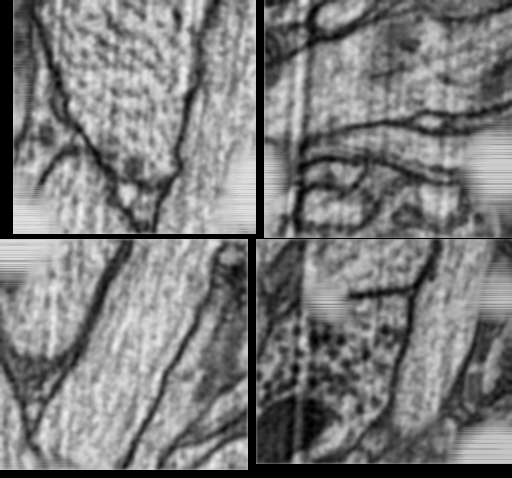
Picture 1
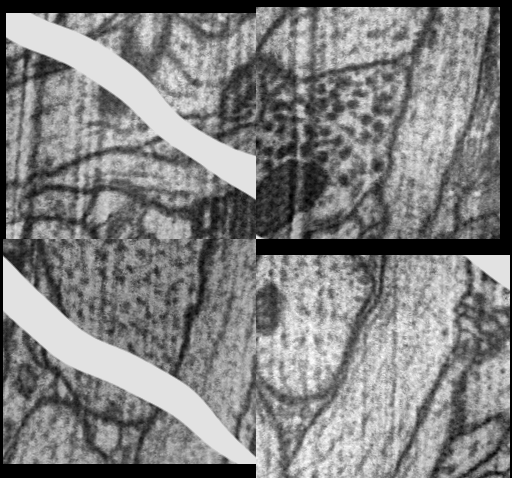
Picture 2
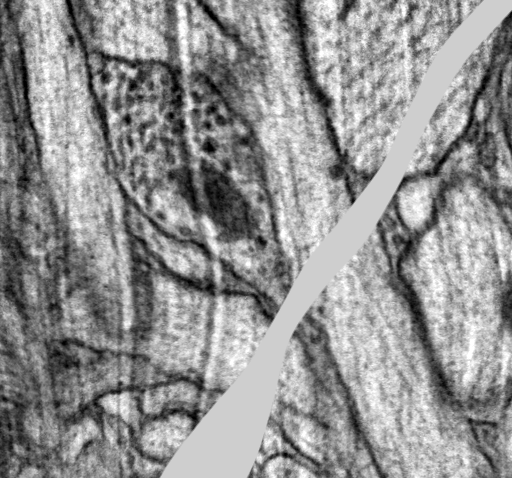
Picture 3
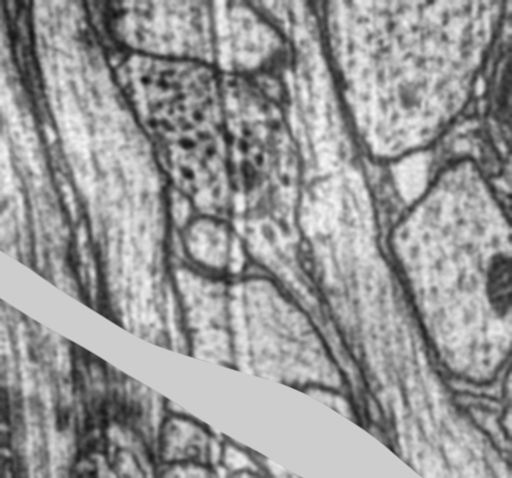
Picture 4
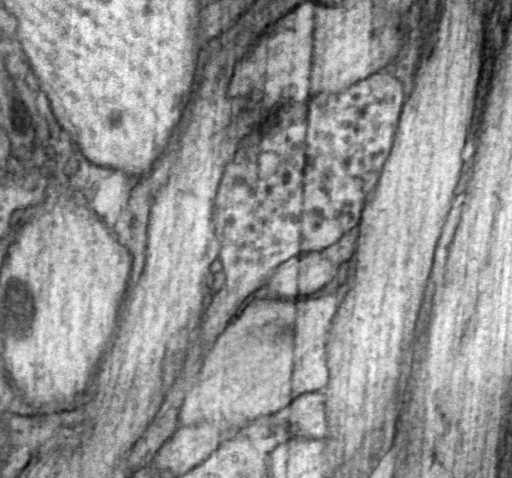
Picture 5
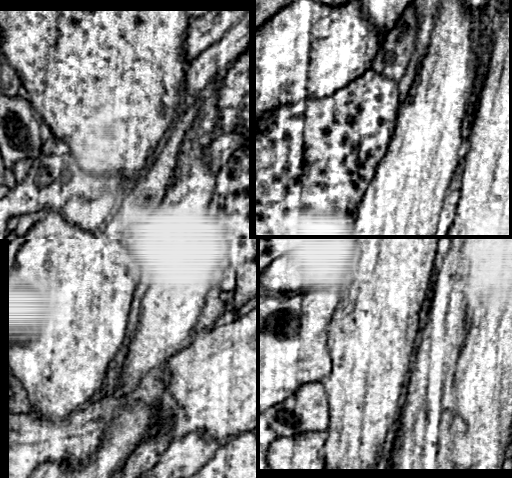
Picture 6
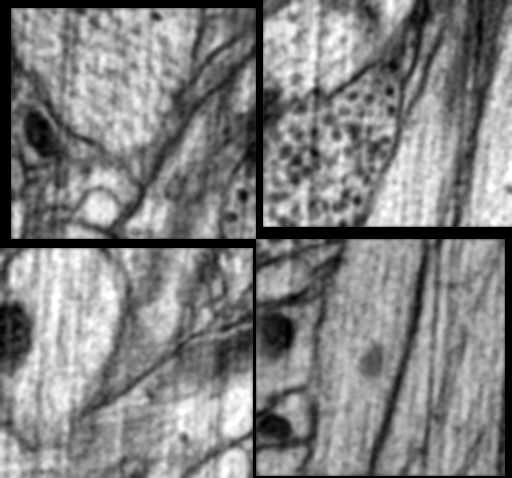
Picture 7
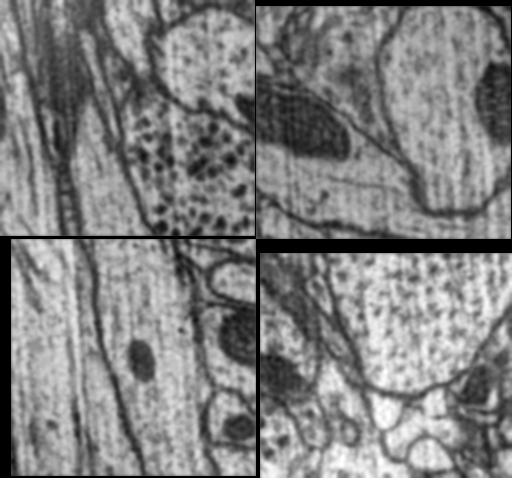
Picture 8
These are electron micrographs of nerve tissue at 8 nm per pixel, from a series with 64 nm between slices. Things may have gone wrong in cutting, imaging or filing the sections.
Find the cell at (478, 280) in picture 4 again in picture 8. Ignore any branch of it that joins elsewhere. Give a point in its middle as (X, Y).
(449, 85)

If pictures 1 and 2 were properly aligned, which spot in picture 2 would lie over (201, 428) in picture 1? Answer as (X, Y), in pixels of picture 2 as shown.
(453, 465)

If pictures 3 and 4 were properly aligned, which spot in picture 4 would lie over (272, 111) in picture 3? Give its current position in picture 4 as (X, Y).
(299, 96)

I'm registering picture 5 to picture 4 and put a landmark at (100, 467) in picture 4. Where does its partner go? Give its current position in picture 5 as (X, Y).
(400, 448)

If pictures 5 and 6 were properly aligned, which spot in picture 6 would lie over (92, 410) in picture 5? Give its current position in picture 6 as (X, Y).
(101, 409)

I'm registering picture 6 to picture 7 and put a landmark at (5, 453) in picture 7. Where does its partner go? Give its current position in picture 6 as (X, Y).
(17, 443)

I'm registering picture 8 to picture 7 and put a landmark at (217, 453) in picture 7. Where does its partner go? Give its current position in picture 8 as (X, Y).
(290, 210)

